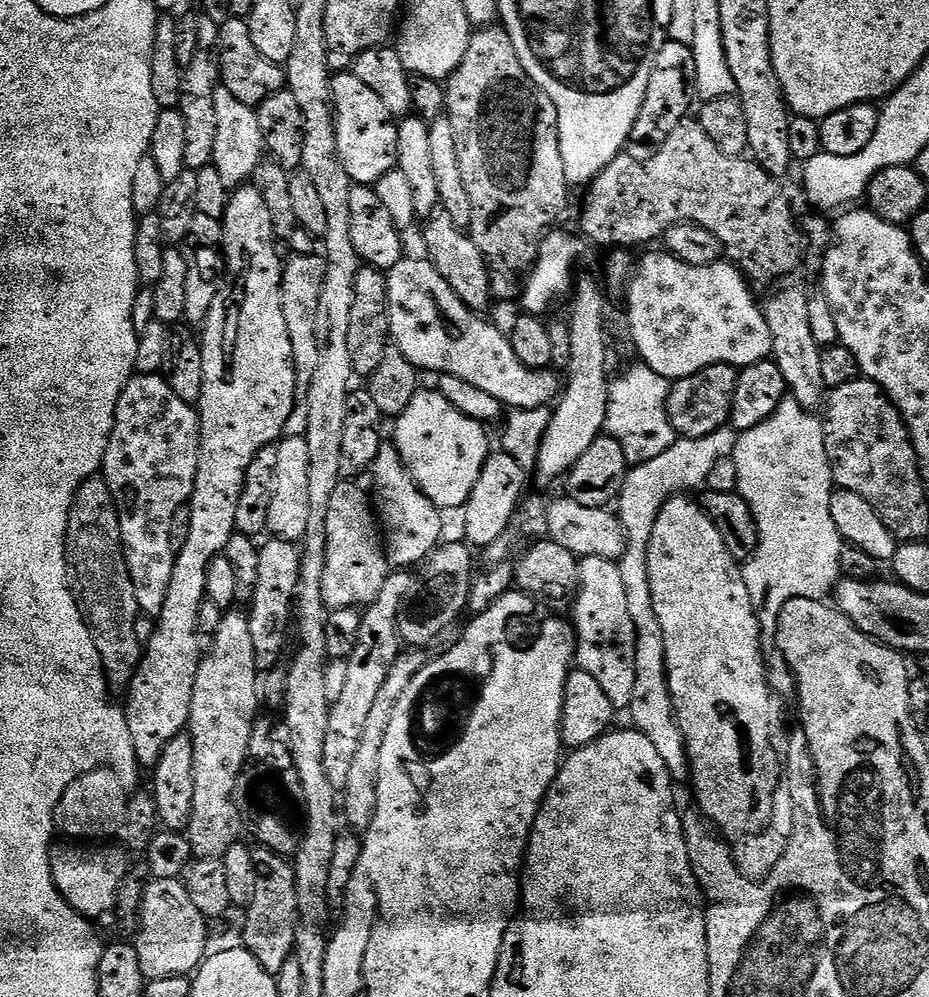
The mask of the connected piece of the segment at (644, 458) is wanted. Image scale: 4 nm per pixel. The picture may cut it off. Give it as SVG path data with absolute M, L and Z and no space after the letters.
M636 362L633 366L632 372L624 372L620 377L613 379L608 385L608 405L606 406L606 422L604 427L607 435L613 436L618 442L622 442L622 448L626 450L626 458L629 465L638 465L646 462L650 462L652 458L657 458L660 454L664 454L666 450L670 449L670 446L678 439L676 431L672 428L671 418L668 416L668 393L670 391L670 381L666 378L662 378L662 374L654 374L654 370L650 370L647 364L643 362Z

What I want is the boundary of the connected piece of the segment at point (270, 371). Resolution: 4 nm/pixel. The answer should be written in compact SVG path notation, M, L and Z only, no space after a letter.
M241 186L229 195L228 205L226 206L226 214L222 221L224 226L224 239L222 241L222 249L224 248L224 256L230 263L236 264L236 269L229 274L229 284L219 289L214 306L210 310L208 319L202 325L202 343L200 349L202 350L202 370L204 371L204 381L202 382L202 398L198 405L200 414L200 461L198 462L198 474L194 482L194 490L192 491L192 499L190 507L192 513L190 514L190 538L186 538L186 546L182 546L182 550L176 553L176 565L174 566L174 574L170 578L170 590L166 590L166 606L162 606L162 614L156 620L156 629L150 642L143 649L140 657L140 665L134 674L132 683L126 689L128 695L128 704L124 708L124 717L130 726L130 738L132 739L132 755L135 762L141 764L147 770L155 769L158 758L162 758L162 750L166 750L166 746L170 746L170 738L174 738L180 732L185 731L188 727L188 719L190 718L190 706L194 698L194 678L200 669L200 662L202 659L202 648L200 652L201 637L198 635L198 610L204 605L206 599L206 570L210 566L210 562L215 556L221 555L225 546L230 542L230 538L236 531L236 515L238 514L238 498L242 498L242 486L246 478L246 470L250 466L250 462L254 462L254 458L262 451L262 449L275 445L277 441L284 436L284 427L290 418L290 414L294 410L294 402L296 401L296 367L294 366L294 346L290 346L290 330L286 330L286 314L282 310L282 282L284 281L284 269L282 267L282 259L276 253L277 234L274 226L270 222L270 210L266 210L266 198L259 187L256 186Z

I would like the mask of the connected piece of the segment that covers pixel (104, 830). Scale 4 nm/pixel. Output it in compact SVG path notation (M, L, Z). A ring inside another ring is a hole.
M108 766L95 768L90 774L81 774L74 782L70 782L66 794L62 794L62 798L54 810L55 831L59 835L61 832L64 835L61 837L67 838L72 842L104 842L107 841L104 840L107 836L118 835L119 837L125 831L129 797L130 795L128 795L126 790L122 790L117 775L112 773Z

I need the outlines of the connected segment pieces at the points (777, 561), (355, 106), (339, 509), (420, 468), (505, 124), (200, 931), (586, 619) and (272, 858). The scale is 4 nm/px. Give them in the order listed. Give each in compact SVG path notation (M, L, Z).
M786 398L778 410L766 418L766 422L739 433L731 459L738 466L736 491L750 506L760 531L756 552L743 565L743 570L746 590L750 590L752 605L760 623L760 646L765 653L771 654L777 649L778 618L782 614L782 606L794 598L827 601L842 579L840 555L846 547L846 541L838 534L834 518L830 518L834 481L824 445L821 417L802 407L795 399Z
M351 70L337 71L332 77L332 105L336 107L336 137L338 154L346 174L356 186L374 186L386 174L397 171L398 130L397 117Z
M341 482L328 507L328 541L322 598L329 609L358 608L374 602L390 571L382 533L369 493L356 482Z
M439 390L417 392L414 402L406 406L402 415L395 417L394 424L396 449L422 494L441 510L463 509L490 451L485 425L459 412Z
M493 26L473 31L472 40L468 44L468 49L464 55L464 61L456 67L456 71L448 77L446 81L446 91L448 93L448 107L446 116L450 126L454 130L454 146L458 150L458 166L462 170L462 182L466 186L466 194L470 194L470 206L472 207L472 227L470 235L472 240L482 250L484 261L495 275L492 278L492 287L495 295L504 300L508 300L512 295L517 295L518 280L516 276L523 277L536 263L536 256L540 252L540 242L548 235L552 224L564 212L564 207L568 204L568 191L570 185L566 178L566 170L562 162L562 150L560 149L560 135L558 134L558 110L554 102L550 102L547 94L539 88L535 82L526 74L518 54L514 50L514 42L510 42L510 34L504 31L503 27Z
M152 880L144 890L140 926L134 937L145 981L195 973L206 959L204 951L210 935L208 924L198 906L190 902L187 887L180 880Z
M585 556L580 560L580 589L574 605L576 629L575 663L602 685L606 698L618 710L632 707L636 673L636 627L626 603L622 570L615 560Z
M263 846L252 848L252 861L256 864L258 890L254 902L243 913L244 947L271 976L276 977L296 951L296 922L300 915L296 870L291 859Z

